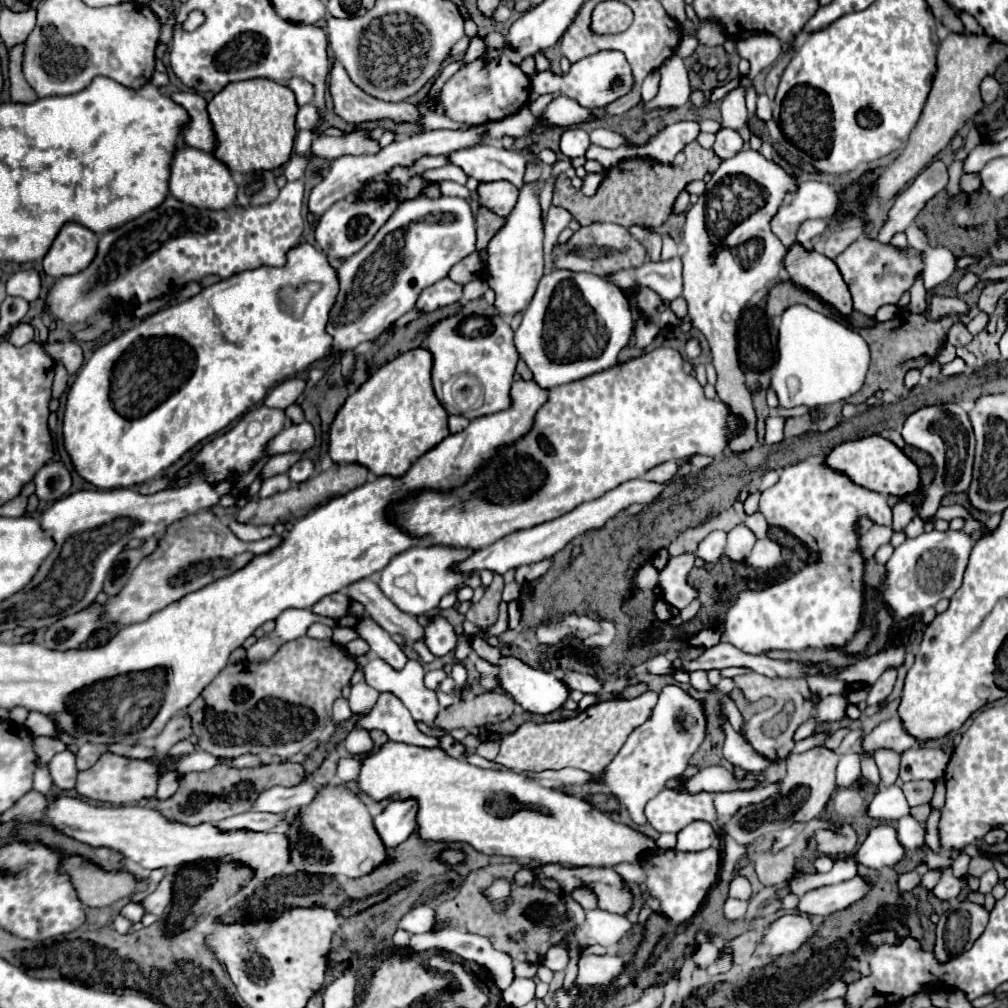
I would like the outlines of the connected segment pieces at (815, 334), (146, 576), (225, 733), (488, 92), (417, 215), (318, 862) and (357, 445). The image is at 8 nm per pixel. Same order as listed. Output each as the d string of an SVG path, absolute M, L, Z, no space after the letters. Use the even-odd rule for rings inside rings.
M792 305L782 313L782 321L778 329L778 363L772 375L772 389L776 391L782 407L806 405L809 408L816 408L848 399L850 395L862 389L868 363L870 363L868 345L850 327L844 327L838 321L818 311L812 311L806 305Z
M198 513L172 523L158 539L156 549L146 555L134 569L128 585L120 591L120 597L112 597L112 601L106 603L108 619L114 623L122 621L126 625L146 621L152 613L168 607L170 603L182 599L192 591L206 587L214 579L222 579L242 569L256 555L270 553L282 543L282 537L268 537L256 543L244 543L228 527L214 525L222 525L214 513Z
M298 637L290 643L284 643L278 649L278 653L268 661L254 665L246 661L236 665L226 665L218 673L218 677L202 691L202 695L186 709L186 713L192 717L192 729L194 735L198 737L198 745L216 757L270 753L288 759L294 753L308 749L314 741L320 739L320 735L332 721L332 703L338 697L342 697L342 689L350 683L356 667L358 665L354 657L350 657L350 653L346 653L344 647L336 645L334 641L318 641L308 637Z
M478 57L476 61L464 65L444 87L440 93L440 103L444 107L444 115L456 123L472 123L478 125L482 121L504 119L516 113L522 105L526 105L530 95L530 81L522 73L522 69L508 61L508 57L500 57L498 61L484 61ZM514 75L514 85L512 85Z
M416 197L416 199L404 201L396 209L396 213L380 227L380 231L372 237L372 241L364 249L348 257L346 263L338 269L340 293L328 321L328 333L334 337L332 357L352 351L358 343L370 341L378 333L394 325L396 319L400 319L414 307L416 297L420 295L422 289L444 279L458 261L462 261L464 257L468 257L468 253L474 253L474 251L476 251L476 219L466 199Z
M328 785L328 789L320 791L316 801L304 807L304 817L298 821L298 831L304 831L310 841L302 851L304 861L310 865L300 865L302 871L332 877L364 877L388 861L386 845L374 829L366 805L342 785Z
M412 349L394 361L378 367L338 411L330 427L328 455L336 463L360 463L374 475L402 477L410 465L432 445L438 445L448 431L448 413L440 405L432 387L432 353Z

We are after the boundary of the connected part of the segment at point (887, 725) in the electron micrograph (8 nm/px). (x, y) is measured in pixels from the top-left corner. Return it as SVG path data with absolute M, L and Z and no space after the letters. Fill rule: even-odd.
M892 717L888 721L882 721L878 727L874 727L868 735L864 735L862 755L872 757L874 751L878 751L878 749L892 749L902 755L904 751L908 751L914 745L916 745L916 739L908 737L908 733L904 733L904 727L900 725L898 717Z

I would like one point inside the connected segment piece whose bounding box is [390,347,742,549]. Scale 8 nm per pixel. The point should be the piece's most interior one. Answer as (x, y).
(591, 435)

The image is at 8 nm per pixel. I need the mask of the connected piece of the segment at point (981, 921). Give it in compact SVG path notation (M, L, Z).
M972 901L956 903L936 925L934 957L948 963L952 957L968 951L988 925L988 911Z

